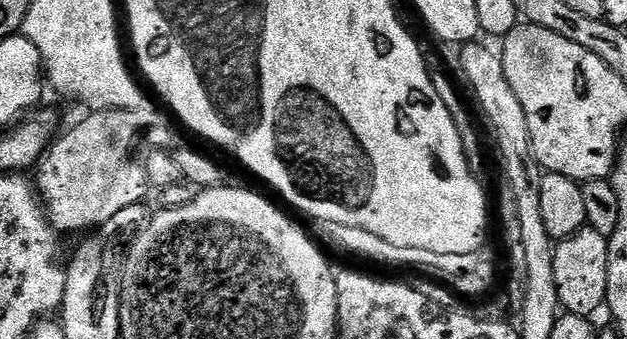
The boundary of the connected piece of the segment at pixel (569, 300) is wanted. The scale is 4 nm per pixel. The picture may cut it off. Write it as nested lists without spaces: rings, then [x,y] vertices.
[[[583,226],[570,238],[555,245],[552,268],[556,272],[556,292],[559,307],[567,314],[589,319],[603,309],[608,292],[608,239],[591,226]]]

